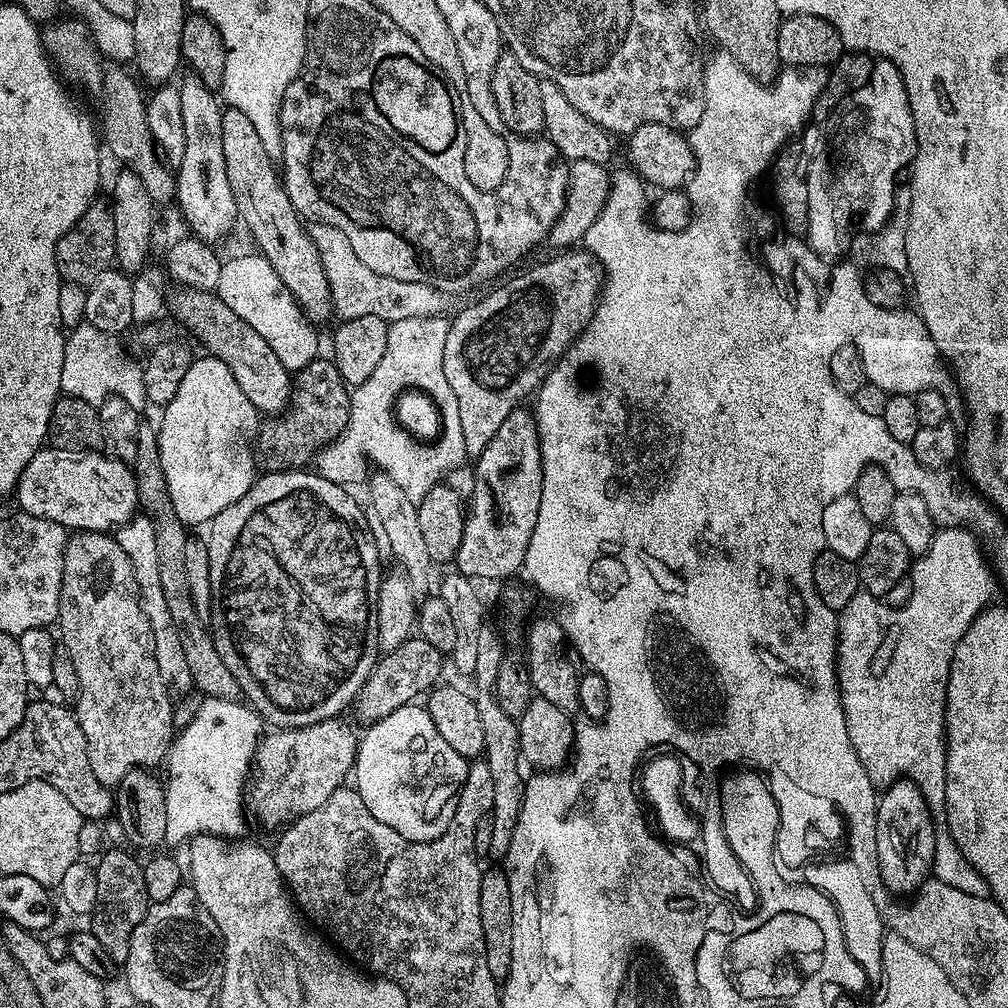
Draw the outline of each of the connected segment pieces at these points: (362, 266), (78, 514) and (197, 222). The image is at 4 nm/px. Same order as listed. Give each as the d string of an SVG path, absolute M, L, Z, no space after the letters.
M316 222L311 225L310 235L322 258L322 270L326 272L326 282L332 295L332 311L340 320L374 314L374 318L391 322L402 318L444 316L447 313L449 293L422 282L402 282L398 278L374 274L374 270L370 270L370 266L354 254L354 246L350 246L342 230Z
M45 446L30 458L26 470L22 470L20 481L16 483L14 500L17 500L19 511L58 522L63 528L78 532L111 533L113 530L137 515L140 499L136 489L136 480L127 463L99 451L81 452L79 454L58 454L56 449Z
M188 74L184 81L178 84L180 89L180 109L182 110L182 130L184 131L184 149L178 153L178 160L180 160L180 169L175 169L174 175L176 178L176 191L174 193L174 204L180 207L180 212L184 215L184 220L188 223L188 228L195 239L209 245L215 245L215 240L220 240L232 228L232 223L237 223L238 217L236 215L236 203L234 202L234 194L230 190L230 178L226 178L226 158L222 158L222 114L224 108L221 101L218 99L217 93L213 89L208 88L200 81L200 77L195 74Z

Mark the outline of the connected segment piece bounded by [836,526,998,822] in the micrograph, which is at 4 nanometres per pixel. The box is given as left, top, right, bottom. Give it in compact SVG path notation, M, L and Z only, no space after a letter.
M944 526L937 531L932 545L924 551L923 556L915 557L910 568L910 581L912 580L912 593L908 601L901 608L891 608L884 604L883 599L874 597L863 590L856 592L850 602L838 614L838 643L836 645L836 679L840 682L840 701L846 714L846 730L850 734L850 746L854 746L854 754L858 754L858 762L870 774L870 782L877 789L883 790L890 784L895 784L898 778L912 780L922 790L924 797L928 799L928 808L932 811L932 819L936 822L946 821L946 750L948 749L944 735L944 712L948 708L948 679L950 678L950 666L952 655L966 630L974 622L979 612L984 611L993 603L992 595L998 592L996 573L992 571L992 565L981 541L975 532L967 528Z

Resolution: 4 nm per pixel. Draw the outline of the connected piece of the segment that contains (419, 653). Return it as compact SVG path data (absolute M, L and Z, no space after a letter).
M410 638L405 644L398 646L398 650L383 653L354 701L356 716L361 720L361 725L377 724L382 718L386 718L386 714L394 714L394 710L413 703L437 687L439 680L436 679L444 668L444 660L441 652L434 650L434 646L430 646L430 642L423 638Z

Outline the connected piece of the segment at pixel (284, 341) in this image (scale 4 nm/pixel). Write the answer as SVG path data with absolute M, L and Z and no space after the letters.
M259 254L253 256L236 256L233 260L225 259L220 266L220 277L215 291L266 342L270 342L270 350L278 354L278 362L289 370L305 368L311 360L317 359L320 340L316 337L313 321L305 316L303 310L296 304L295 298L286 290L286 286L278 274L266 262L266 258Z

